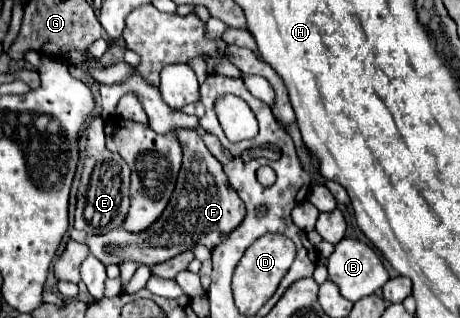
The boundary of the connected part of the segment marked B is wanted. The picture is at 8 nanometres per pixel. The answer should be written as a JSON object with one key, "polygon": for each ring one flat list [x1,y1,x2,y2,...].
{"polygon":[[341,239,335,245,333,255,327,259,327,269,329,269,329,279,339,287,341,295,349,301,359,301,367,295,377,293,383,287,383,283,389,279,387,269,383,267,377,253,369,245,357,239]]}

